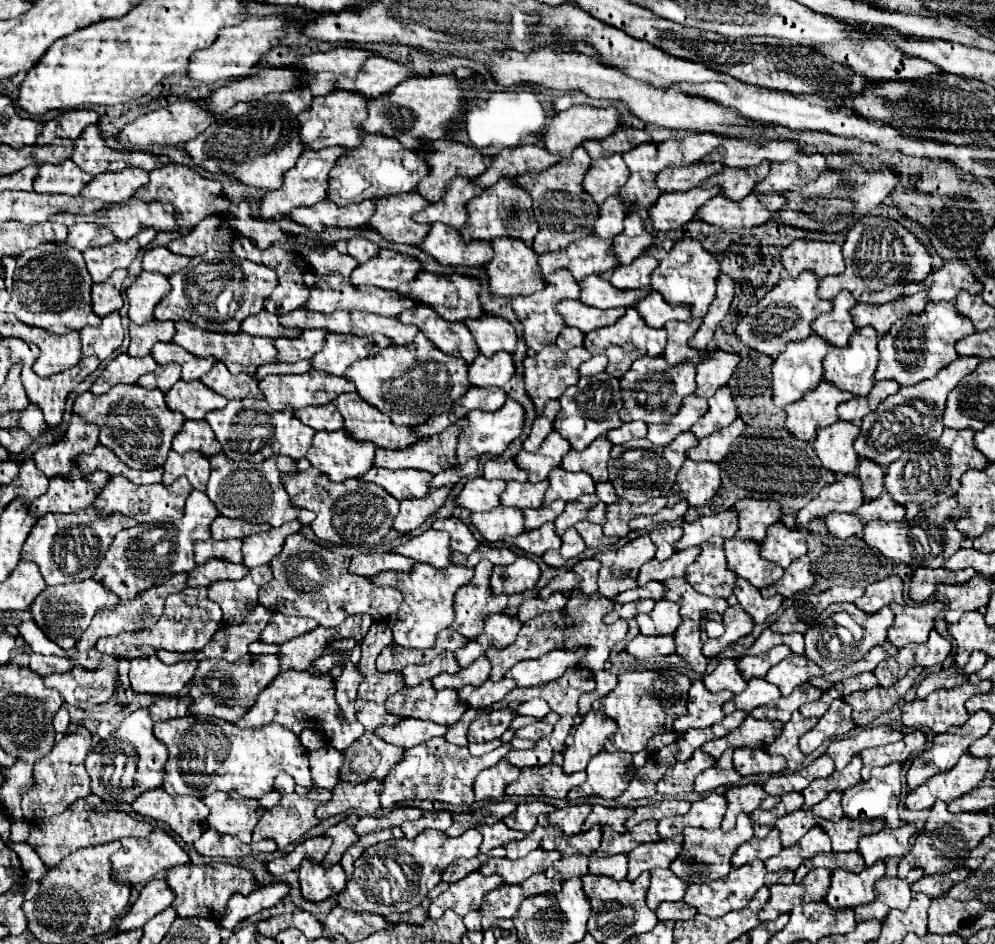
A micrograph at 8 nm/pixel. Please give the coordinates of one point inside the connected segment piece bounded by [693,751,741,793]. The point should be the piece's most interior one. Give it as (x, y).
(720, 774)

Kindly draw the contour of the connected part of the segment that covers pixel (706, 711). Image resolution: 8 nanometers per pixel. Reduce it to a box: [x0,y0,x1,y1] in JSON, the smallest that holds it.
[675,681,733,731]

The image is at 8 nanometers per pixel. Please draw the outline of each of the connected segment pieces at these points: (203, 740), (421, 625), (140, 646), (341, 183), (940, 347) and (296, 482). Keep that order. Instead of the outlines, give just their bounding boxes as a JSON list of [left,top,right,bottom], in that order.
[[153,717,313,799],[371,563,473,649],[95,587,223,659],[327,135,427,207],[875,301,975,387],[281,471,399,545]]

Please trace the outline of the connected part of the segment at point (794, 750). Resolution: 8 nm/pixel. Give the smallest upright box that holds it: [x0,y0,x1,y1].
[765,711,817,771]

